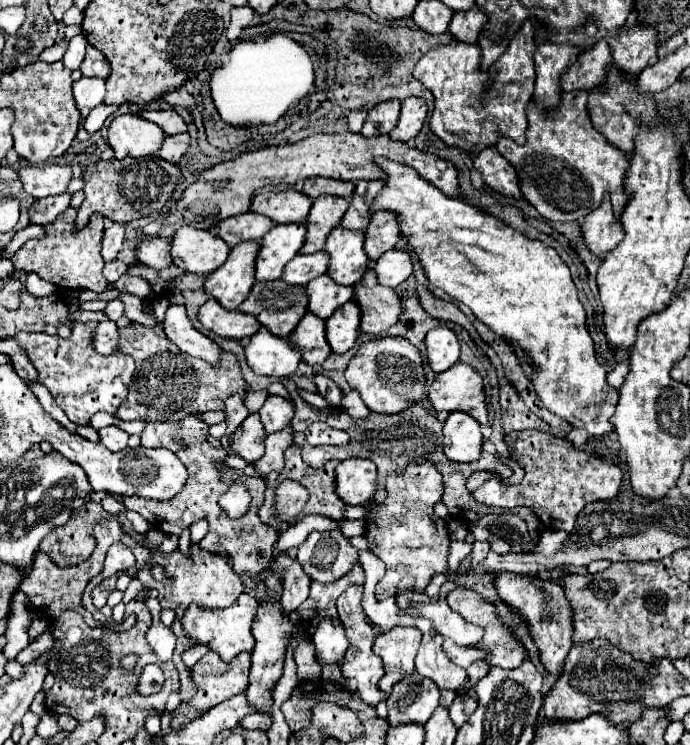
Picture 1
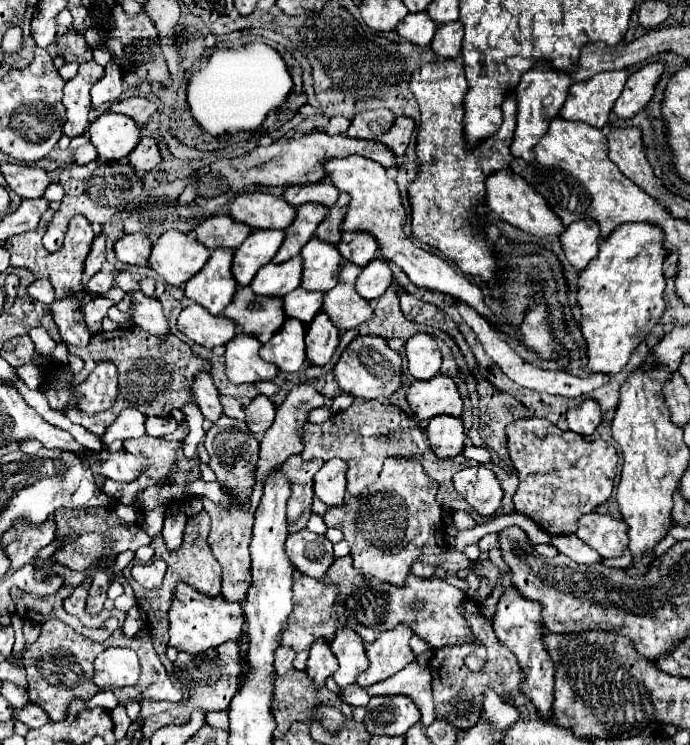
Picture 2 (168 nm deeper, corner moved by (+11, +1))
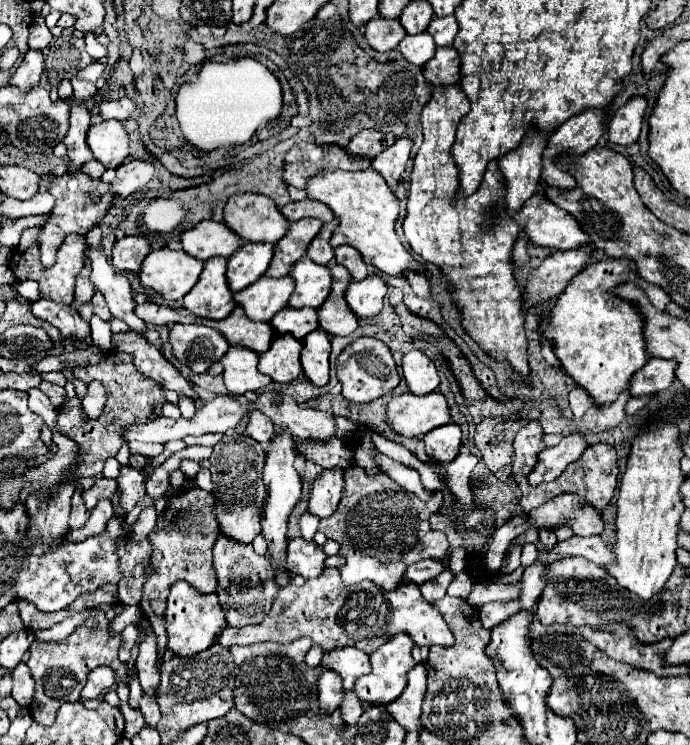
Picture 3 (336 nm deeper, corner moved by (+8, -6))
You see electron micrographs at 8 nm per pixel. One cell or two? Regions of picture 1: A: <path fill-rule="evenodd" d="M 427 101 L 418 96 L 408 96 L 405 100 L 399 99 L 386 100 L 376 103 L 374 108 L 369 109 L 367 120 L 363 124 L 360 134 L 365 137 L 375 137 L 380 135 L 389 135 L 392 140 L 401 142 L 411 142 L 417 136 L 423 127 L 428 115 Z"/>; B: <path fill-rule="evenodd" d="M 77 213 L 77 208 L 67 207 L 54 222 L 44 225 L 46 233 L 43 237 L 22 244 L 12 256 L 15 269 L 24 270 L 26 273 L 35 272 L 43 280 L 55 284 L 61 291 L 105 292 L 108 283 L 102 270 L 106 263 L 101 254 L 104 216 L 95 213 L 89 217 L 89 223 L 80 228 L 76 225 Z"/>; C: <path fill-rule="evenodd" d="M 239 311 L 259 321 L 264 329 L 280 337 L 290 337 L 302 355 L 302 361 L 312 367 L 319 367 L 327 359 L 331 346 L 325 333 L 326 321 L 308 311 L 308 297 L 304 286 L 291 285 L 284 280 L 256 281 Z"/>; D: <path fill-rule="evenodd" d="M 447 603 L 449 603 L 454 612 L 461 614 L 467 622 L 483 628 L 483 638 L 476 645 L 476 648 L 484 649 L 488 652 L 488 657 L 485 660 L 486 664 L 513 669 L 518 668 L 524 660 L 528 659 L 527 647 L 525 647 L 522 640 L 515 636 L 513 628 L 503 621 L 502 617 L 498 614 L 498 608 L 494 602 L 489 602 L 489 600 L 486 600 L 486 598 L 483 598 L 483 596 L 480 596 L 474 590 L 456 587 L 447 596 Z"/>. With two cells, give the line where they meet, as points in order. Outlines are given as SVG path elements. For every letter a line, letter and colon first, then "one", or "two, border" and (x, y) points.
A: two, border (402, 101), (397, 121), (389, 134)
B: one
C: two, border (308, 311), (298, 322), (290, 336)
D: one

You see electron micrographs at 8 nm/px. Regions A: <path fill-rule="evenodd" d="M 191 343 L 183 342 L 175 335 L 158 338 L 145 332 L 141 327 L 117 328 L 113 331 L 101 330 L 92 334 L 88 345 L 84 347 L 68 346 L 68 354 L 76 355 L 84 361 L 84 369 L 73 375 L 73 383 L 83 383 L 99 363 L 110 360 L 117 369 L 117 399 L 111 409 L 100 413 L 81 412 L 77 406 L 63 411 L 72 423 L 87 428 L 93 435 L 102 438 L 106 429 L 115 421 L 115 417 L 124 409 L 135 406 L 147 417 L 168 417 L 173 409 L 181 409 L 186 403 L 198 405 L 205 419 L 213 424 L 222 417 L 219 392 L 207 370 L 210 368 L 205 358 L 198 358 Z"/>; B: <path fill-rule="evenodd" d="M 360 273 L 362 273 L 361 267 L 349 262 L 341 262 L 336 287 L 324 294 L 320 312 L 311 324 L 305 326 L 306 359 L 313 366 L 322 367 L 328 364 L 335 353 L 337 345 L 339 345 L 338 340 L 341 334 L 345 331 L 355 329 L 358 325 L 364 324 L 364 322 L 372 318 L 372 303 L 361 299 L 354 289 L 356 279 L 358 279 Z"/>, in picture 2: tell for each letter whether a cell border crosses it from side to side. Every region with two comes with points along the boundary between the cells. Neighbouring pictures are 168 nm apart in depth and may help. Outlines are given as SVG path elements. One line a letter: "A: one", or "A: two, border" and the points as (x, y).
A: two, border (206, 372), (199, 372), (192, 379), (190, 392), (194, 401)
B: two, border (320, 312), (323, 312), (341, 333)

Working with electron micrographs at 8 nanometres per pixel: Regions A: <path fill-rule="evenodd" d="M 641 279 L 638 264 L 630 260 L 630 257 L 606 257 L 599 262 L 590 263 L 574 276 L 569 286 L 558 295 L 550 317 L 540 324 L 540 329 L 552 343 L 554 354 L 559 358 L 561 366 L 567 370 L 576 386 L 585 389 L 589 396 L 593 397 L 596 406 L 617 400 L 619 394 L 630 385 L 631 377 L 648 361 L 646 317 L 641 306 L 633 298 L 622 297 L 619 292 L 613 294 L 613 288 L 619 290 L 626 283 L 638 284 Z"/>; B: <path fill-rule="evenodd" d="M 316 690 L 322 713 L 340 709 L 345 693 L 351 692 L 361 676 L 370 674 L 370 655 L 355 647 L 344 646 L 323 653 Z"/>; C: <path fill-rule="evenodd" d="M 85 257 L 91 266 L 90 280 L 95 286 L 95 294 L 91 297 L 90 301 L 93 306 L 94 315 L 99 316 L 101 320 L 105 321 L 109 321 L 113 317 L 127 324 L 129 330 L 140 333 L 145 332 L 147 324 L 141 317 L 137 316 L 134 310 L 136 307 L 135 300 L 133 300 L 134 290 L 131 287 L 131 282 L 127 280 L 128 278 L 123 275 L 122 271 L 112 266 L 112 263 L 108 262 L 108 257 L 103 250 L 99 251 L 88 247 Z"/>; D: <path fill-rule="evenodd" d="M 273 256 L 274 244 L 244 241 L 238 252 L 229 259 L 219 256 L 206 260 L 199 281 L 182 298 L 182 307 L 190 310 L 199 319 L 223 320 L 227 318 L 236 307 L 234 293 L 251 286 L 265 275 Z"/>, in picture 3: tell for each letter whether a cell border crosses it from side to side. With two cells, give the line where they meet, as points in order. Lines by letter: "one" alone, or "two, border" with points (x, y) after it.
A: one
B: two, border (321, 668), (332, 669), (341, 678), (342, 687), (346, 692)
C: two, border (95, 291), (97, 290), (102, 293), (112, 316)
D: two, border (228, 259), (225, 276), (228, 287), (234, 292)

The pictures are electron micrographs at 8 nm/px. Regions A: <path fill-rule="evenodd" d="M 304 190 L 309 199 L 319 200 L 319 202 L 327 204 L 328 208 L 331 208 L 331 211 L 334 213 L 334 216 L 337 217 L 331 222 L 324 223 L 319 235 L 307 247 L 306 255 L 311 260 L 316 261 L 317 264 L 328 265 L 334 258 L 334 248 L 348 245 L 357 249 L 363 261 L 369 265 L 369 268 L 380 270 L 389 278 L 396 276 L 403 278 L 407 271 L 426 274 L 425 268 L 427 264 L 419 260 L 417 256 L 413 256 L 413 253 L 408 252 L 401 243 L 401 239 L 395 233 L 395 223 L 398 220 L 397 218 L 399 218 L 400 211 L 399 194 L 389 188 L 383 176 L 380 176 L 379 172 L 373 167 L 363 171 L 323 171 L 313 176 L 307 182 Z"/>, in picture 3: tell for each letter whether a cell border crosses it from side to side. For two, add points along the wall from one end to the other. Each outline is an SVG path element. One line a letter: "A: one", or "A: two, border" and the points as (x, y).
A: two, border (337, 218), (338, 224), (332, 232), (329, 241), (333, 249)

